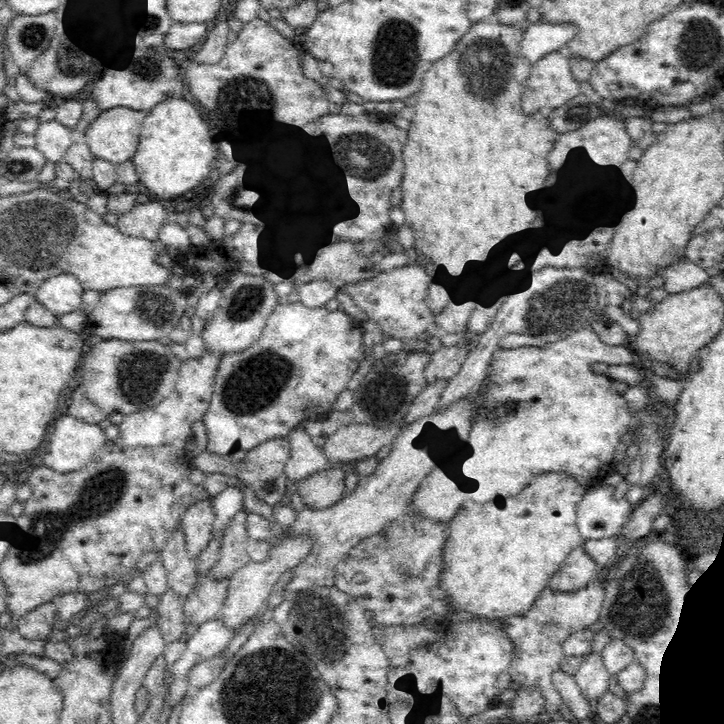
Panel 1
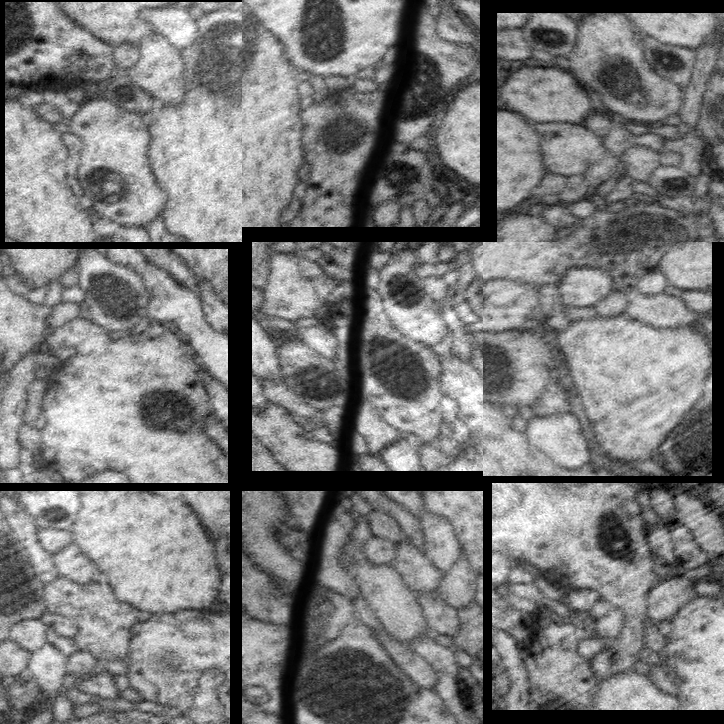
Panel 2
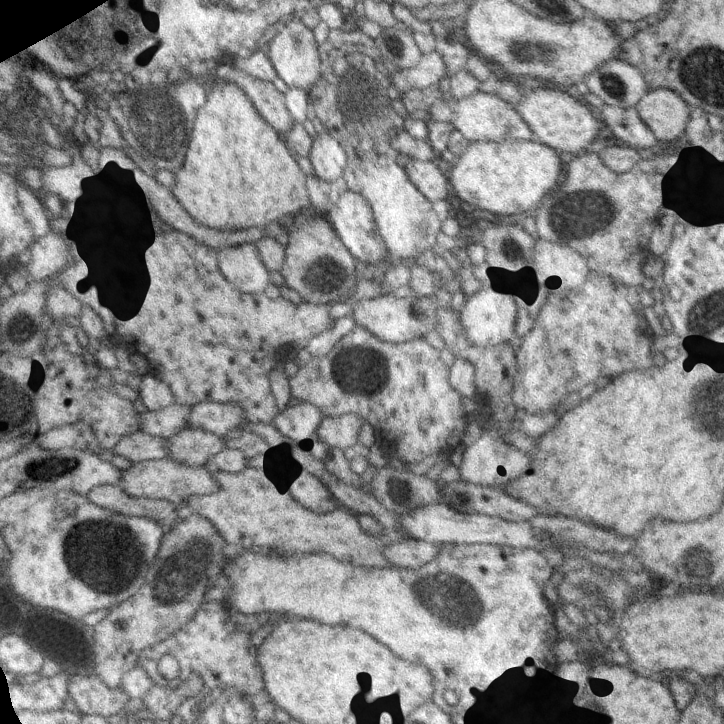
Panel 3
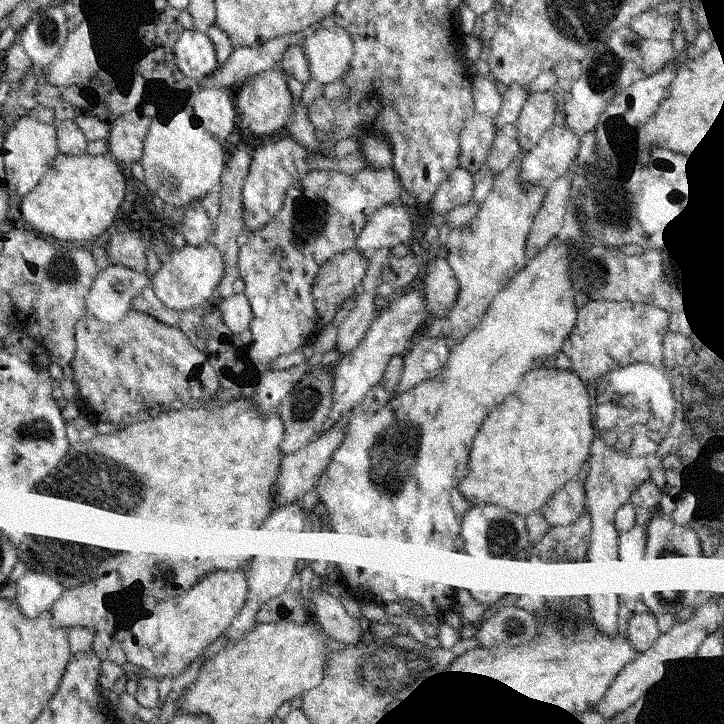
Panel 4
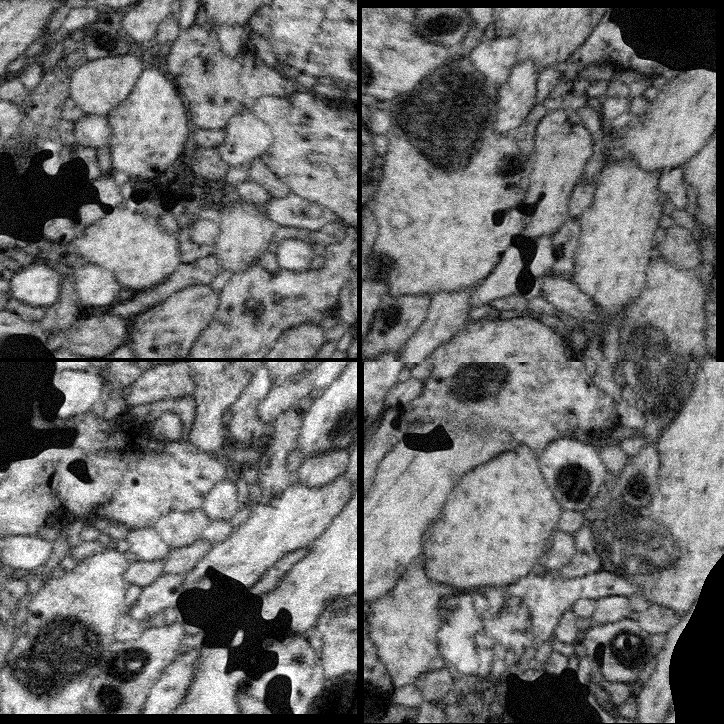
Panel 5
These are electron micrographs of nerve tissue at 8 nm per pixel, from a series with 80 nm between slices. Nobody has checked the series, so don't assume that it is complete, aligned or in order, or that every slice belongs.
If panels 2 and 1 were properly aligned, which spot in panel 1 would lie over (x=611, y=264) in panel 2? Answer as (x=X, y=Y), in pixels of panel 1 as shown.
(x=37, y=278)

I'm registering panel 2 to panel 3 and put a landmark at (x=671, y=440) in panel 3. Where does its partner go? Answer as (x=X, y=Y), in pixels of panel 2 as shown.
(x=230, y=153)

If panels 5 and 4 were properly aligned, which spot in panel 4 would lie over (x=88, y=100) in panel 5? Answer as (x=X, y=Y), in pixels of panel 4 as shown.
(x=40, y=134)

